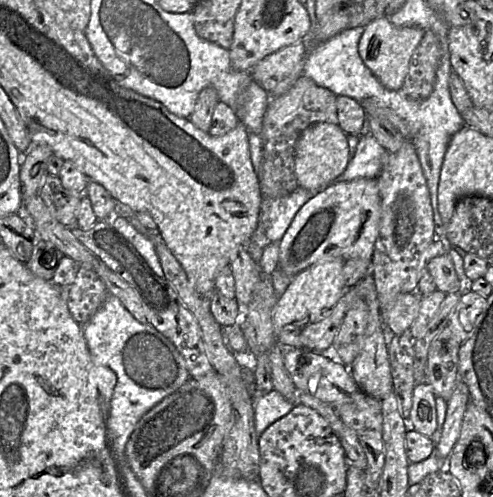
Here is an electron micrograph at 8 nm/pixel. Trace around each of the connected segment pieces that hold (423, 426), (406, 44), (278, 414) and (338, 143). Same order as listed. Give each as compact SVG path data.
M420 382L414 386L408 417L410 427L429 438L437 429L435 398L429 384Z
M382 16L364 28L358 43L359 57L386 89L400 90L408 72L411 56L422 41L425 31L417 26L395 26L387 16Z
M276 390L255 396L253 410L258 437L269 425L291 411L295 404L295 400L286 399Z
M317 123L306 128L299 136L294 152L294 173L298 186L309 191L322 191L345 171L349 162L347 135L340 127Z

